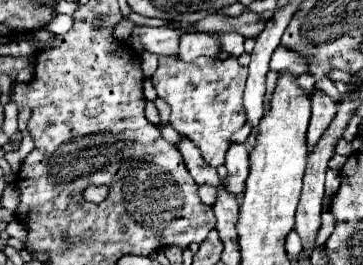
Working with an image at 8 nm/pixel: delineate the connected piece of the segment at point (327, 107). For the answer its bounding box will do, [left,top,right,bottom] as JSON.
[308,91,336,149]

